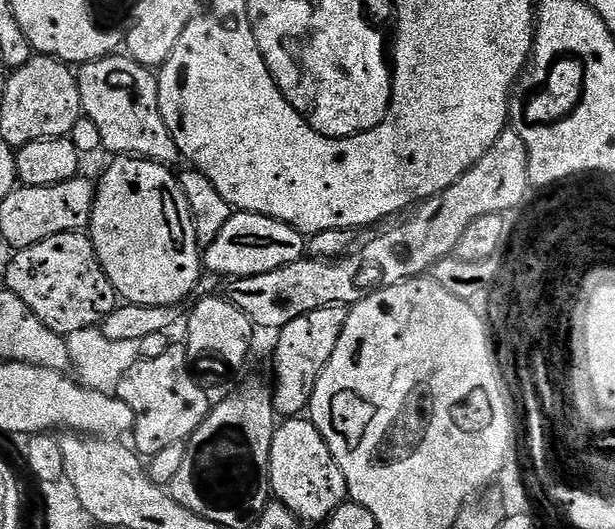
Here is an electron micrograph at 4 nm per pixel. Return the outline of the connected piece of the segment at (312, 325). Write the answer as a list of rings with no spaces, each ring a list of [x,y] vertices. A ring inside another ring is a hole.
[[[347,307],[313,309],[313,313],[305,313],[297,317],[297,321],[289,321],[289,325],[278,328],[279,340],[275,343],[273,398],[276,412],[280,416],[299,417],[310,408],[313,389],[329,357],[333,357],[333,349],[337,349],[341,329],[345,329],[347,312]]]

